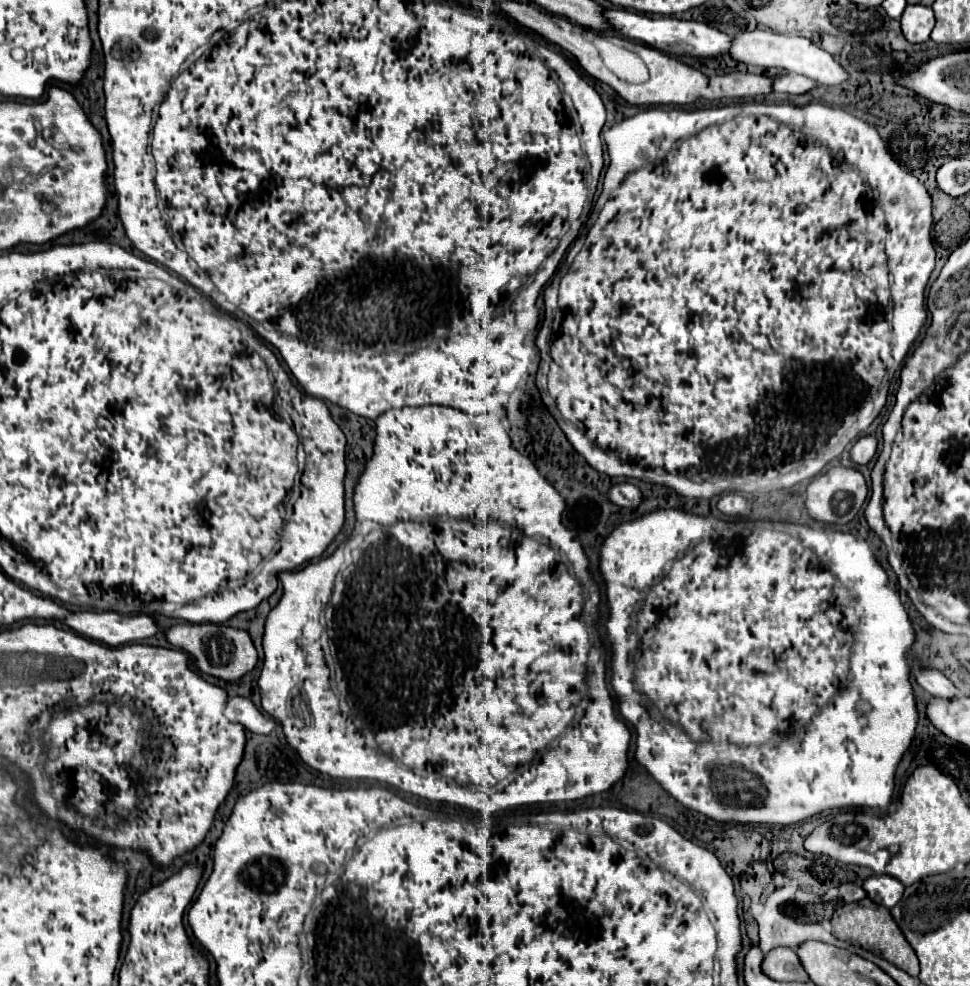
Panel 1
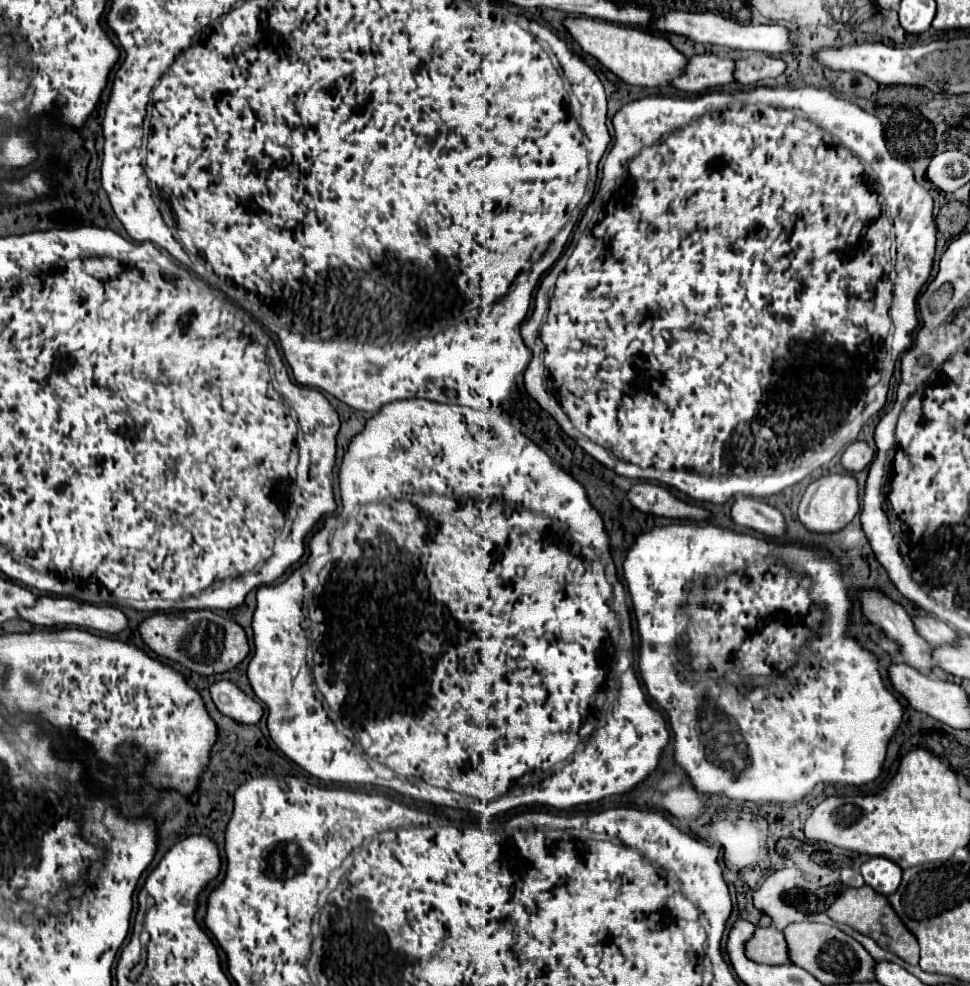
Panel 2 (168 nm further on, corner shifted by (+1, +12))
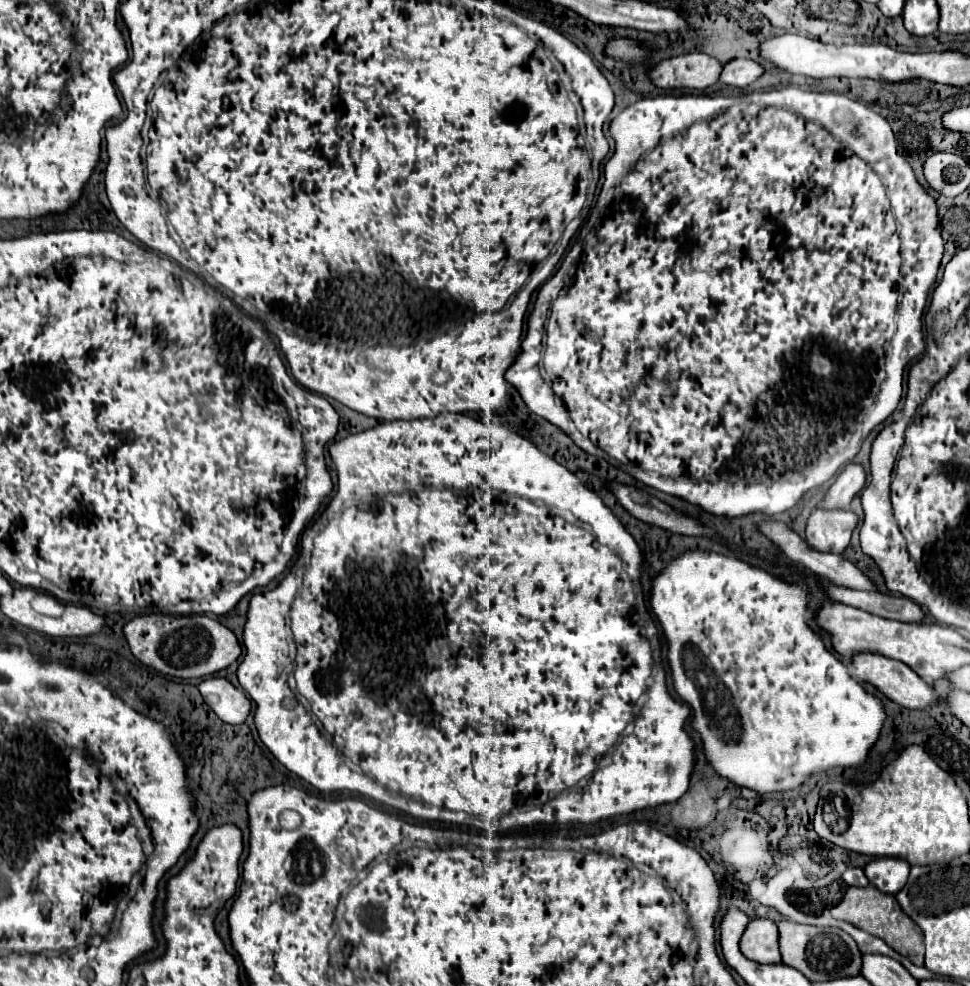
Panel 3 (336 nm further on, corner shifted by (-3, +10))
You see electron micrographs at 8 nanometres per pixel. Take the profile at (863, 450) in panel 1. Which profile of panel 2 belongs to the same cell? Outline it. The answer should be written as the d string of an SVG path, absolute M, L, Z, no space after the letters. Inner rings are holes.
M857 440L857 442L849 444L849 446L845 448L843 456L841 456L843 466L845 466L847 472L851 472L851 474L863 470L871 460L873 460L873 448L871 448L867 442L863 442L863 440Z

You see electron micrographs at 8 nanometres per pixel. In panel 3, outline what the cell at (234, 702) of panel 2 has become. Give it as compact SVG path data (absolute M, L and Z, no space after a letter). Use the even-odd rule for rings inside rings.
M207 678L199 684L205 704L227 724L243 724L249 716L251 702L241 688L235 688L227 678Z

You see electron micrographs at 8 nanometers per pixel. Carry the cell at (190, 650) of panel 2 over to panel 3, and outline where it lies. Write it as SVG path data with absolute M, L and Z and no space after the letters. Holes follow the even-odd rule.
M203 614L135 616L123 626L123 634L137 660L141 660L145 666L155 668L161 674L169 674L175 678L203 678L215 674L241 656L241 646L235 634L221 622L211 620Z

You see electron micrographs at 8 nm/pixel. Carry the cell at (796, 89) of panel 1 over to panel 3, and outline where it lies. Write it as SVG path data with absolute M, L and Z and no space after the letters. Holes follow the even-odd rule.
M737 58L737 60L731 60L723 66L723 72L719 76L719 82L723 84L729 84L729 86L749 86L753 84L759 76L763 74L763 68L761 64L753 62L753 60L745 60L745 58Z

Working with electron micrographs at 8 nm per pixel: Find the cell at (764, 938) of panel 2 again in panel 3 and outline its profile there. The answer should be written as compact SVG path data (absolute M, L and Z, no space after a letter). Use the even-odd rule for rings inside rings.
M755 918L747 924L741 936L741 952L749 960L763 962L763 964L777 964L781 962L779 942L777 942L777 926L769 918Z

